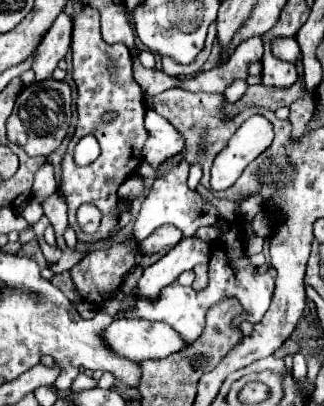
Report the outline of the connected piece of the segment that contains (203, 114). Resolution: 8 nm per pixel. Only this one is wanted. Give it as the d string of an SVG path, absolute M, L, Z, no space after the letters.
M168 89L160 95L154 95L154 97L146 97L146 107L156 111L158 115L162 115L164 119L168 119L178 131L180 135L186 139L186 151L182 155L176 155L172 161L168 161L166 165L162 165L162 169L154 169L150 167L146 161L140 163L138 167L138 175L142 177L158 177L162 173L166 173L172 165L176 165L182 157L190 163L190 165L202 165L204 169L204 177L202 177L202 185L206 189L212 189L210 187L210 159L214 159L228 143L228 139L232 137L232 133L236 133L236 129L252 115L258 113L258 107L250 107L248 111L242 111L242 115L234 117L232 121L224 121L222 117L222 111L228 103L224 101L224 97L218 93L190 93L190 91L182 91L182 89Z

